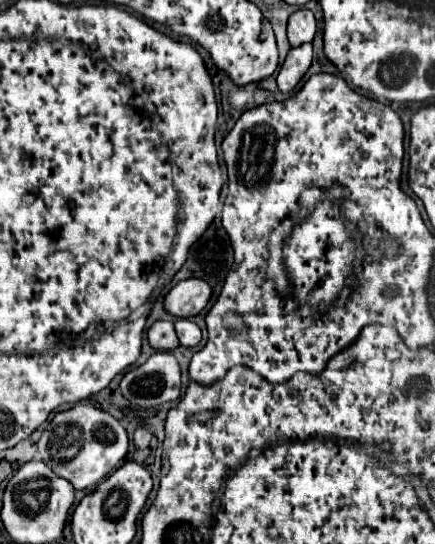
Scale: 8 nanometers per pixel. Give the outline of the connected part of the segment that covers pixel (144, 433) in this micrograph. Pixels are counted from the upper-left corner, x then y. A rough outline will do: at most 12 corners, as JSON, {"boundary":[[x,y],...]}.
{"boundary":[[146,427],[133,434],[138,449],[148,449],[154,434]]}

